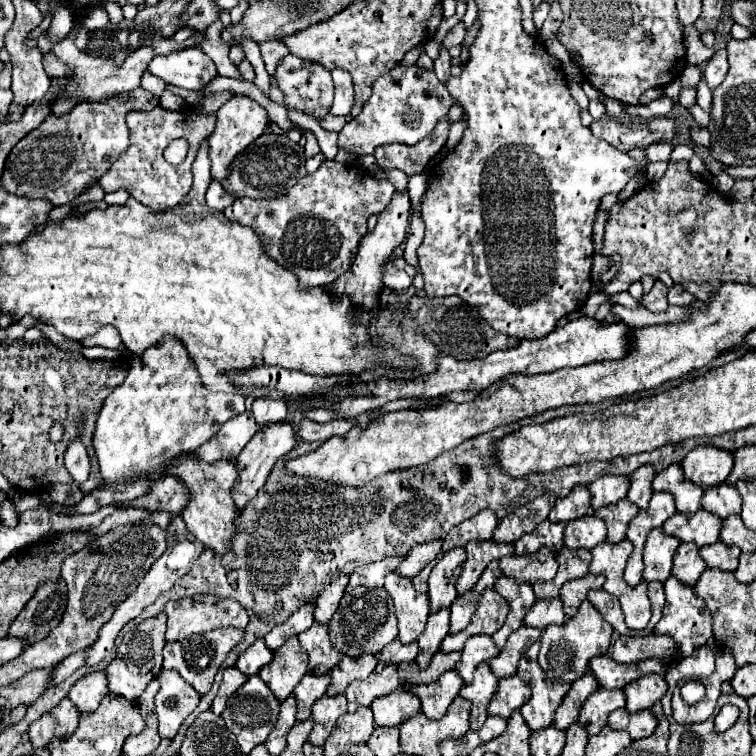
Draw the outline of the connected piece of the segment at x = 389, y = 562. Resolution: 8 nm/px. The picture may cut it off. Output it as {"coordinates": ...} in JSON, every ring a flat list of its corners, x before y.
{"coordinates":[[390,556,366,566,356,568,350,574,350,582,348,582,348,590,356,588,356,586,364,586,364,588,380,588,384,586,384,576,392,570,396,570,396,566,402,562,400,556]]}

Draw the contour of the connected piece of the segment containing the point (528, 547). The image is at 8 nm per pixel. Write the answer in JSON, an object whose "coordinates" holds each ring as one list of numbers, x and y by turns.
{"coordinates":[[544,520,540,526,534,528,534,532,522,536,514,548,516,554,534,554,538,548,546,546,550,552,560,552,564,546,564,522,550,522]]}

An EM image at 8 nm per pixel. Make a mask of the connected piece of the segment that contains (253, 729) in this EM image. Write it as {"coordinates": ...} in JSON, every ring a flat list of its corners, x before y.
{"coordinates":[[250,676,248,682,232,698,228,698,228,704,226,704,226,710,222,712,222,718,226,720,228,728,236,734,240,750,244,754,250,754,250,750,258,744,264,744,268,734,272,732,276,718,278,718,278,710,280,710,280,702,270,692,270,688,260,680,260,676]]}

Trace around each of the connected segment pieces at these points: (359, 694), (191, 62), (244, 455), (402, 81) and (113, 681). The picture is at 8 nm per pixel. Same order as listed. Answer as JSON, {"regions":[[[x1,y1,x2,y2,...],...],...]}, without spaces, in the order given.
{"regions":[[[396,664,386,666,380,674,372,672,364,680,354,680,346,688,348,712,356,712,360,706,370,706,372,700,376,700,378,696,386,696,386,694,398,690,400,686,402,684,398,678,398,666]],[[186,48,172,52,170,56,156,56,148,70,172,86,194,92,202,92,218,76,212,58,208,58,200,48]],[[276,422,276,424,268,424,264,430,256,432,256,436,244,446,244,450,240,452,240,456,236,458,236,470,238,470,238,480,232,486,232,498,236,504,238,514,246,508,246,504,256,496,258,488,266,482,272,466,276,464,276,460,280,456,286,456,296,444,296,432,292,428,292,424,284,424,284,422]],[[396,66,388,74,380,76,374,84,374,92,364,106,364,110,346,122,346,126,338,132,338,146,354,156,372,154,380,144,402,142,416,144,424,136,432,132,442,116,452,108,452,96,440,80,436,80,434,72,428,72,420,66]],[[160,612,158,616,148,618,140,624,136,624,136,626,132,626,124,634,122,644,118,646,116,658,106,668,110,692,114,692,118,696,124,696,128,700,136,700,144,692,148,682,154,680,162,670,162,648,166,644,164,632,166,632,166,616,164,616,164,612]]]}

